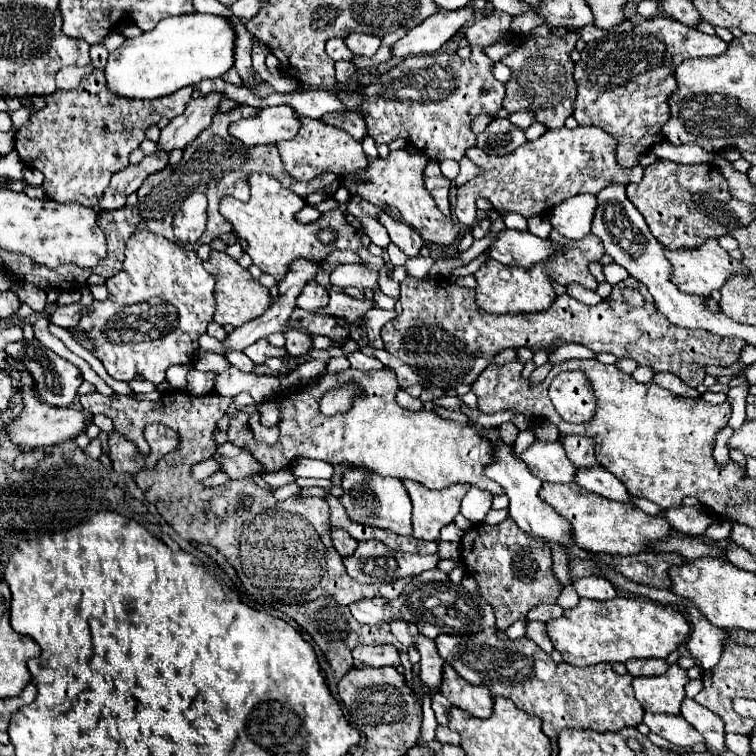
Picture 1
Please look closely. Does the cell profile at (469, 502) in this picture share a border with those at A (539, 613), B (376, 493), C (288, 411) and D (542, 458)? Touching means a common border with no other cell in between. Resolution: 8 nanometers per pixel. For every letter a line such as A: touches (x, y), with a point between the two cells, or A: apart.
A: apart
B: apart
C: touches (483, 487)
D: apart

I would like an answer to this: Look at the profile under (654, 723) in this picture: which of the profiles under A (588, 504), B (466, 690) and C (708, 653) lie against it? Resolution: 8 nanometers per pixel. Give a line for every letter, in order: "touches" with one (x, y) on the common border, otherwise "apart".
A: apart
B: apart
C: apart

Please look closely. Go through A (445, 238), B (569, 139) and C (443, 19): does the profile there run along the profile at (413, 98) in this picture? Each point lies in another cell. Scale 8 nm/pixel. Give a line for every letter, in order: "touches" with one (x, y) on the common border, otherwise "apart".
A: touches (423, 153)
B: touches (468, 150)
C: touches (420, 53)

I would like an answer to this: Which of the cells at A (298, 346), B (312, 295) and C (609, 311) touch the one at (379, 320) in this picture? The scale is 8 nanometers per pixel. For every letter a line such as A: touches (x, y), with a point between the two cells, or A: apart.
A: apart
B: apart
C: touches (381, 328)

